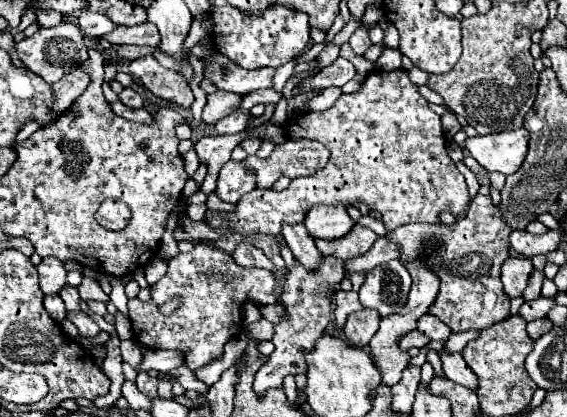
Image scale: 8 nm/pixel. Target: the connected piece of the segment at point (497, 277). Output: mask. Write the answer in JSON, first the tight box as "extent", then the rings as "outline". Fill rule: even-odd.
{"extent":[395,195,513,333],"outline":[[[477,195],[471,201],[467,217],[459,219],[453,231],[447,231],[439,223],[411,223],[397,231],[401,231],[401,239],[395,237],[395,241],[403,247],[399,257],[401,263],[413,261],[417,257],[427,257],[435,273],[439,275],[441,289],[429,313],[449,325],[453,333],[469,329],[487,329],[509,315],[509,299],[505,297],[501,285],[501,265],[509,259],[509,235],[513,229],[505,223],[505,219],[501,219],[499,209],[491,203],[491,197]],[[431,233],[445,241],[447,251],[429,253],[425,239]]]}

